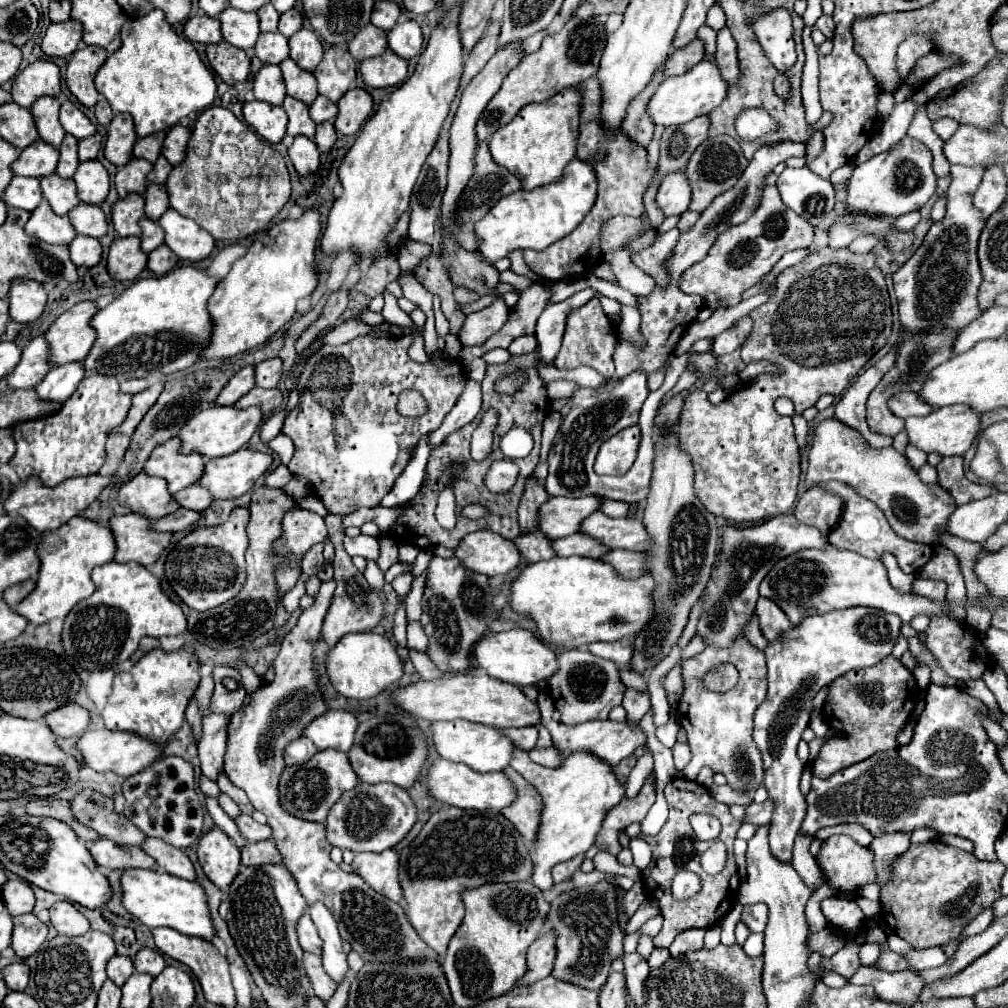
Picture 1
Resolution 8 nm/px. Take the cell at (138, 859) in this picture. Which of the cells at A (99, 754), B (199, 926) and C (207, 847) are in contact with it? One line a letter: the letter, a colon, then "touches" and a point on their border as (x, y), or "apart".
A: apart
B: touches (139, 867)
C: apart

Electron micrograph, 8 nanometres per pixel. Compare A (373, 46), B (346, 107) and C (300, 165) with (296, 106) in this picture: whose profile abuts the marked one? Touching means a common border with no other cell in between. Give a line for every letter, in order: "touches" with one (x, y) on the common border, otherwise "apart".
A: apart
B: apart
C: touches (305, 136)

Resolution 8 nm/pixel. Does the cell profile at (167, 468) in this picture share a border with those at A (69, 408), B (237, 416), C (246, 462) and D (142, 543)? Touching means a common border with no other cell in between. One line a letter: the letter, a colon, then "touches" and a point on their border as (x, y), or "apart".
A: apart
B: touches (187, 453)
C: touches (201, 472)
D: apart

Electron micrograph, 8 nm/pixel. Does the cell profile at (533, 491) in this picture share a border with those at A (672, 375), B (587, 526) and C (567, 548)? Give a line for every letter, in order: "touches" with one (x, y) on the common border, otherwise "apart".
A: touches (546, 489)
B: apart
C: apart

